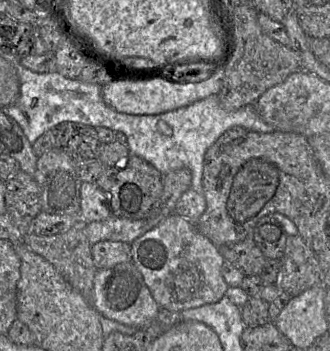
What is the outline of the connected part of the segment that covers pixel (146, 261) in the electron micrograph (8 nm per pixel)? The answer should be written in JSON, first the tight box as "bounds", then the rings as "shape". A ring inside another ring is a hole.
{"bounds":[131,213,229,312],"shape":[[[172,213],[131,243],[132,261],[161,309],[181,312],[216,303],[229,285],[222,275],[225,263],[220,249],[197,228],[196,223]]]}

